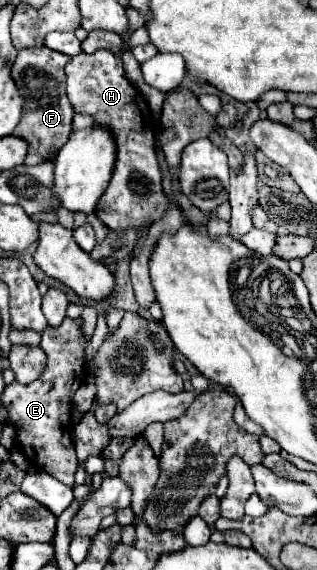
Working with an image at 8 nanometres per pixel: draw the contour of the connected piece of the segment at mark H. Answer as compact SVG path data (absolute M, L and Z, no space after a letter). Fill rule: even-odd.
M96 51L92 55L78 53L66 65L68 99L74 111L88 113L96 125L108 125L118 145L116 169L110 185L96 205L98 219L112 231L136 229L162 219L170 207L170 199L160 185L160 167L154 149L152 113L140 91L126 79L122 59L110 51Z

